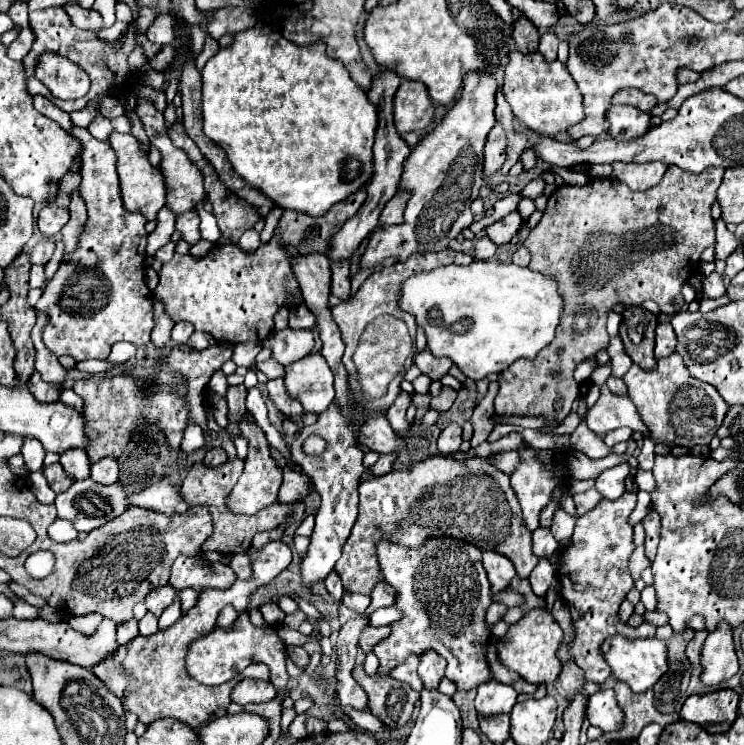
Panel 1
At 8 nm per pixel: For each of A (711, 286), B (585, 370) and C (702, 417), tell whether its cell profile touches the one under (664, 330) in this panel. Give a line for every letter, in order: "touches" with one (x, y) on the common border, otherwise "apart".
A: apart
B: apart
C: touches (668, 356)

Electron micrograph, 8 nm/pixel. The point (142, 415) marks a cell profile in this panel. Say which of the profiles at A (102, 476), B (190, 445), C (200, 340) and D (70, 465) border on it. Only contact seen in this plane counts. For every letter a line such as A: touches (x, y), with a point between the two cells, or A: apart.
A: touches (105, 457)
B: touches (184, 431)
C: touches (208, 347)
D: touches (88, 457)

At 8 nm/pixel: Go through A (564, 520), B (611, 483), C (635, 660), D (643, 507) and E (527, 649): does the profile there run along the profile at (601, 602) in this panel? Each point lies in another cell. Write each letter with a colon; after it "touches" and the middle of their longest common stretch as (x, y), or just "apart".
A: touches (573, 526)
B: touches (615, 498)
C: touches (622, 636)
D: touches (632, 511)
E: touches (557, 655)

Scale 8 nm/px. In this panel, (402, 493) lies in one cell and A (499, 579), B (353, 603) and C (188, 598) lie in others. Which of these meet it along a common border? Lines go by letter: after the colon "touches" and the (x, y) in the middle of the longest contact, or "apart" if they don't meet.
A: touches (504, 556)
B: touches (357, 593)
C: apart

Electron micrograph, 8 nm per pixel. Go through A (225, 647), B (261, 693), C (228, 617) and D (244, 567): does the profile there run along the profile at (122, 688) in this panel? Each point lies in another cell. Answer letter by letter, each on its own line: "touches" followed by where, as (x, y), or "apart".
A: touches (185, 662)
B: touches (232, 689)
C: touches (223, 607)
D: touches (251, 569)

